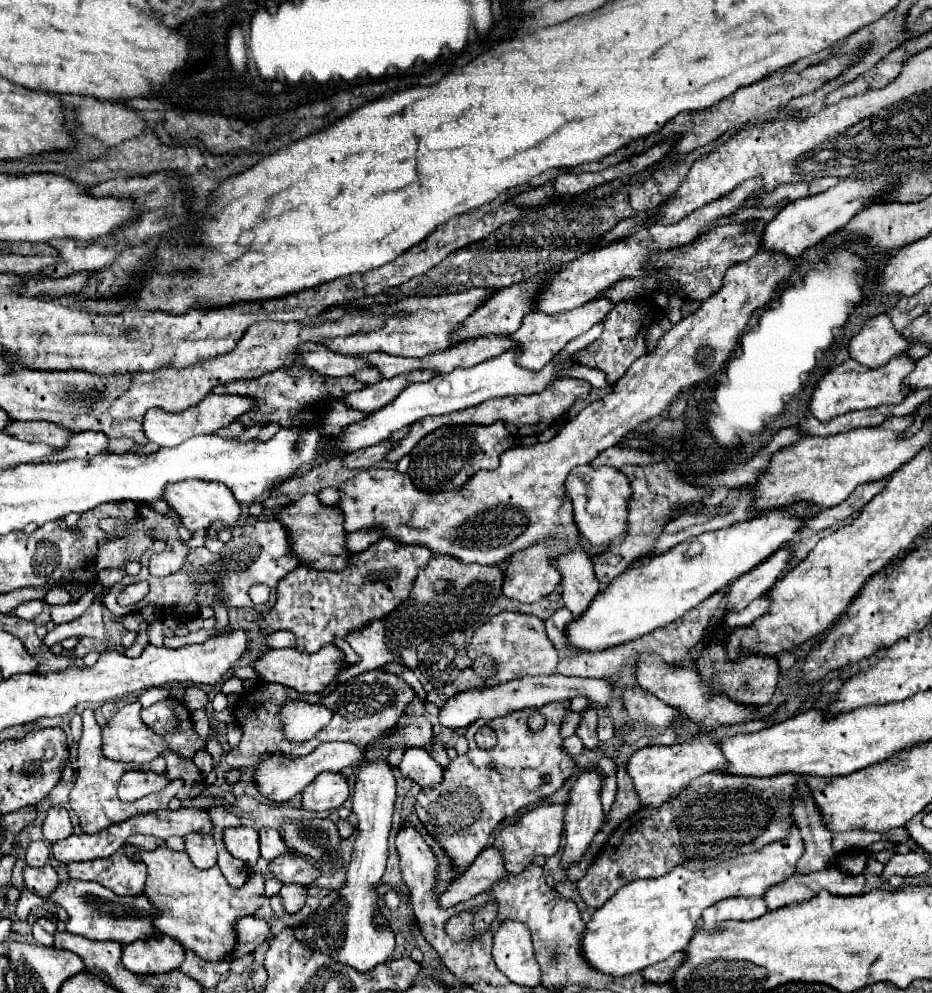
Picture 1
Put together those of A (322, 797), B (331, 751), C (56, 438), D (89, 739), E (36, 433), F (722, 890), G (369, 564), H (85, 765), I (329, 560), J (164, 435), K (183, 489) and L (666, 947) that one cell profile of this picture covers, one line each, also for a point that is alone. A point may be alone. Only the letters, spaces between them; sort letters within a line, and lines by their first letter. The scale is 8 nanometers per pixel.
A
B
C E
D H
F L
G
I
J
K

